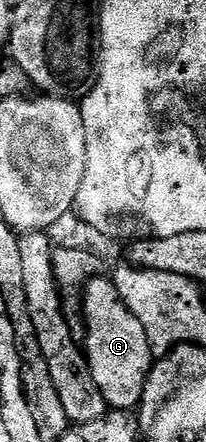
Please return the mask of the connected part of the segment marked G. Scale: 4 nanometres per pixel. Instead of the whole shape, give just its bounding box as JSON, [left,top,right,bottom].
[84,277,156,411]

